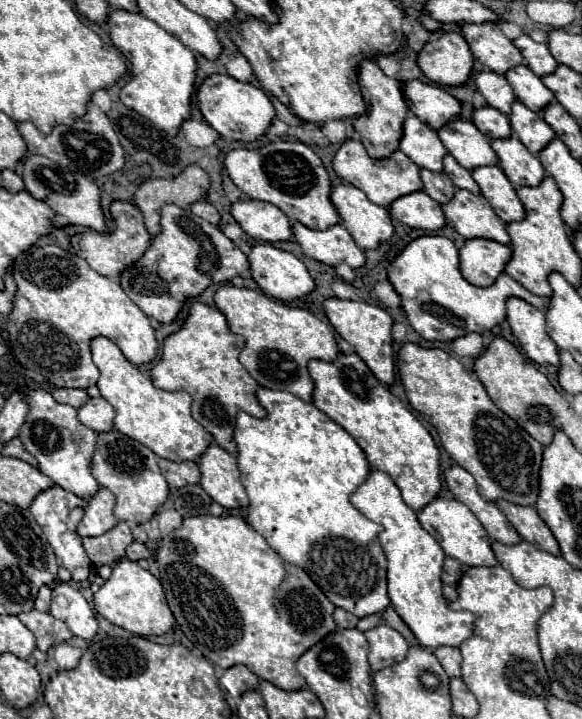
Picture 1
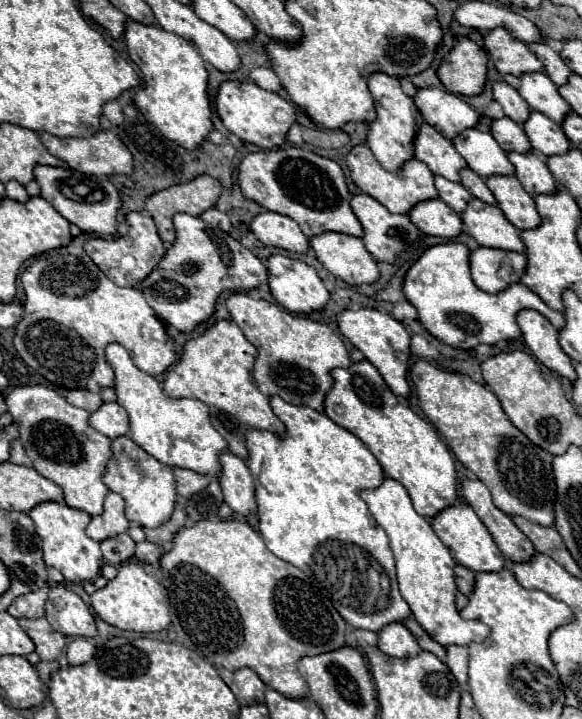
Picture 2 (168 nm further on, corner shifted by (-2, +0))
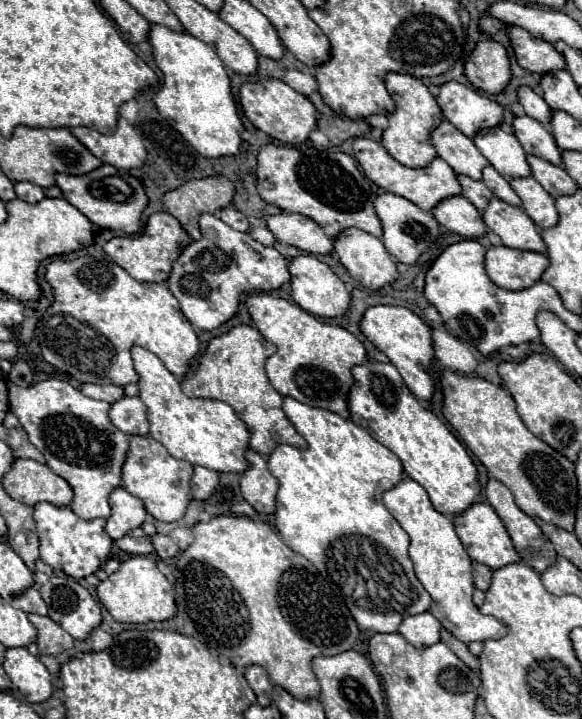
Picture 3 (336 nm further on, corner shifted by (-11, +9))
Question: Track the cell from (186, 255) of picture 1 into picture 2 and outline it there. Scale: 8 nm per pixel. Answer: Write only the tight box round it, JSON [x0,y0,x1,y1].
[137,212,267,332]

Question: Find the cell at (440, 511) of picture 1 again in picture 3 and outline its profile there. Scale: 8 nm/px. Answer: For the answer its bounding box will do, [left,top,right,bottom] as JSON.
[454,503,520,569]

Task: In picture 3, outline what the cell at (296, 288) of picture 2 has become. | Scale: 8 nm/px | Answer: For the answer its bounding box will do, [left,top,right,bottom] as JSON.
[290,255,350,319]

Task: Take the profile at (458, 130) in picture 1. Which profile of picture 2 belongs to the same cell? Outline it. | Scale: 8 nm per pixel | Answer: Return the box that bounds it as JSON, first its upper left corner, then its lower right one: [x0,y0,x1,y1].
[453,128,515,178]

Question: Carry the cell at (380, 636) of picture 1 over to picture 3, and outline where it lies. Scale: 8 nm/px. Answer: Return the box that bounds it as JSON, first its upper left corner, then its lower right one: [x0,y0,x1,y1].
[398,613,442,647]

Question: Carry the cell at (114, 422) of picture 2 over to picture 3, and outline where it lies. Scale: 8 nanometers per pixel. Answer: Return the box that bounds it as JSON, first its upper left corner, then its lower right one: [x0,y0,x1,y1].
[110,397,150,435]

